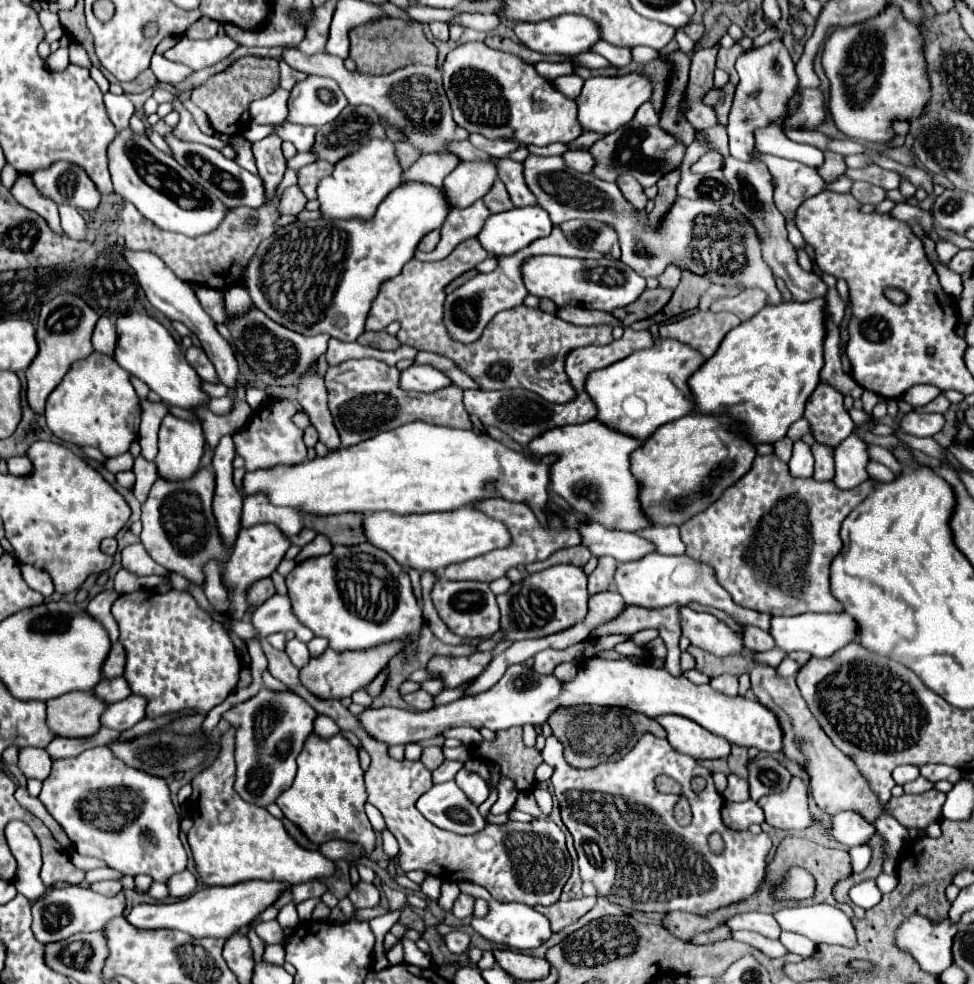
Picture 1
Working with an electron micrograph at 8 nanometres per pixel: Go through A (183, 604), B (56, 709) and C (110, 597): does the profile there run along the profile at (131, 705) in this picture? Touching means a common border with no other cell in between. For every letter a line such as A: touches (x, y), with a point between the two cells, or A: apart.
A: touches (144, 698)
B: touches (101, 715)
C: apart

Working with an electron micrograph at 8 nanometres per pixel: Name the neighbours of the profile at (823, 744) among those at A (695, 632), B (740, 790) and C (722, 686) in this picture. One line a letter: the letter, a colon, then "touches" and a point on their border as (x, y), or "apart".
A: touches (713, 654)
B: apart
C: touches (725, 673)

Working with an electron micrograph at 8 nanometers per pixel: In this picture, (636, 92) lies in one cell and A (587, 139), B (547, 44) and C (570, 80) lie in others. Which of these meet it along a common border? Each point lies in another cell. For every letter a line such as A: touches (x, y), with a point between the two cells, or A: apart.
A: touches (595, 131)
B: apart
C: touches (581, 89)

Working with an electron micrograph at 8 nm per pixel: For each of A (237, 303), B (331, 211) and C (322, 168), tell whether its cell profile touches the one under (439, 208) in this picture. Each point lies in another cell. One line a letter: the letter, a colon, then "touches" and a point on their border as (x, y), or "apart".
A: touches (248, 294)
B: touches (363, 218)
C: apart

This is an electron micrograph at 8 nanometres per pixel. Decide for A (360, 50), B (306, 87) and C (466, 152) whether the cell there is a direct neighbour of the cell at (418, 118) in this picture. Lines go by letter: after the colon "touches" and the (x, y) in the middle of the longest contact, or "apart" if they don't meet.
A: touches (414, 64)
B: touches (335, 81)
C: touches (454, 140)

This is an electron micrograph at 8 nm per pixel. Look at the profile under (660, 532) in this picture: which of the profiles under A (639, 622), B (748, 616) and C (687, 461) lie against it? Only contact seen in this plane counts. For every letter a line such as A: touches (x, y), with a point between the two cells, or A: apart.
A: apart
B: touches (669, 554)
C: touches (666, 524)

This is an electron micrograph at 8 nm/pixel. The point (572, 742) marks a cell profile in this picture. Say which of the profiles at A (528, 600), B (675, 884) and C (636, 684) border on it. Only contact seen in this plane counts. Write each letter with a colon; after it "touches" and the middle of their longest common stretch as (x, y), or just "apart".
A: apart
B: touches (569, 763)
C: touches (603, 706)

